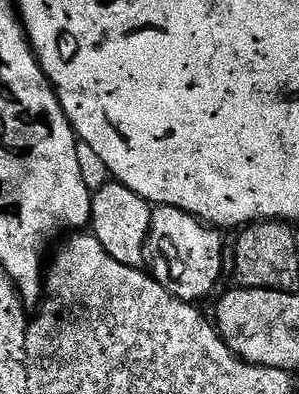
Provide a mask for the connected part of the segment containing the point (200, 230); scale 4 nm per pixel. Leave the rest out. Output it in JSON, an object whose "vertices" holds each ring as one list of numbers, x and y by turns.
{"vertices":[[155,206,153,212,150,237,146,244,149,274,176,298,185,303,197,304,198,299,213,293,222,275,223,232,203,223,198,216,189,215,175,207]]}

